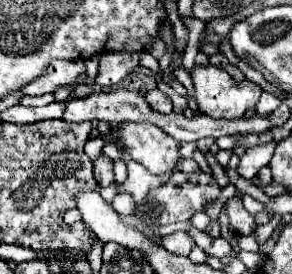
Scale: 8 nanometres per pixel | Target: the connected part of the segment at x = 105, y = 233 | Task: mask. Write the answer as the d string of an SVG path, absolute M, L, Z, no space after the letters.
M82 190L74 194L78 210L86 222L86 228L102 242L118 242L128 248L142 250L142 238L134 234L132 226L124 226L116 210L106 204L98 190Z

